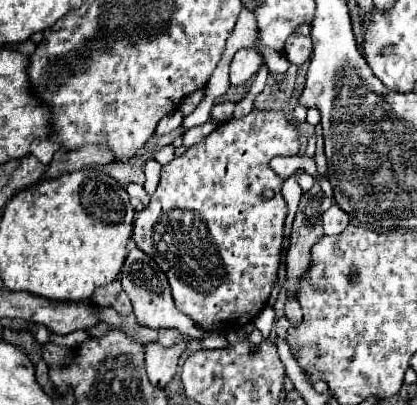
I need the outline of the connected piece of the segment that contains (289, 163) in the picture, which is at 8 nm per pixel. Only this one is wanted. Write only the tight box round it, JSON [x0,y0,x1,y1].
[269,155,317,179]

